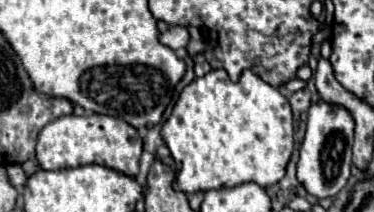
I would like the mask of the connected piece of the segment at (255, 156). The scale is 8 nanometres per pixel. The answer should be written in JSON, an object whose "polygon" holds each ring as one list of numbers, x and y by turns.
{"polygon":[[211,70,183,88,161,136,177,164,175,188,185,194,233,188,245,182,269,188,285,176,285,166,293,154,293,114,287,98,277,88,261,82,251,70,245,70,239,82,231,82,225,70]]}

